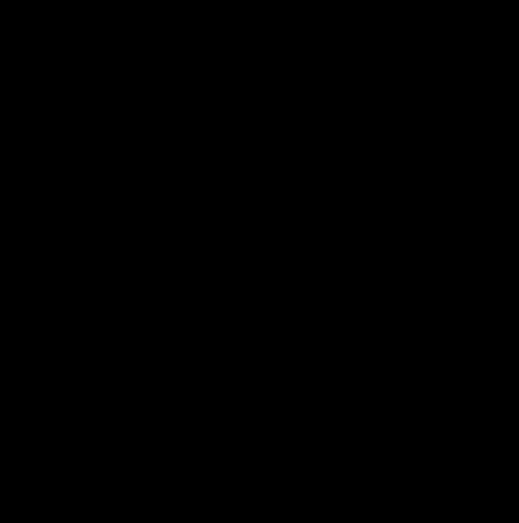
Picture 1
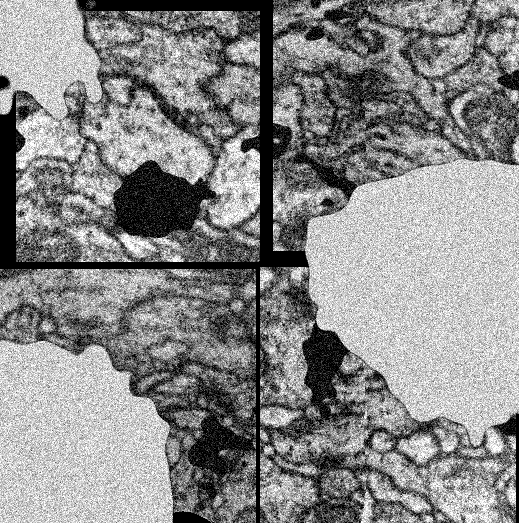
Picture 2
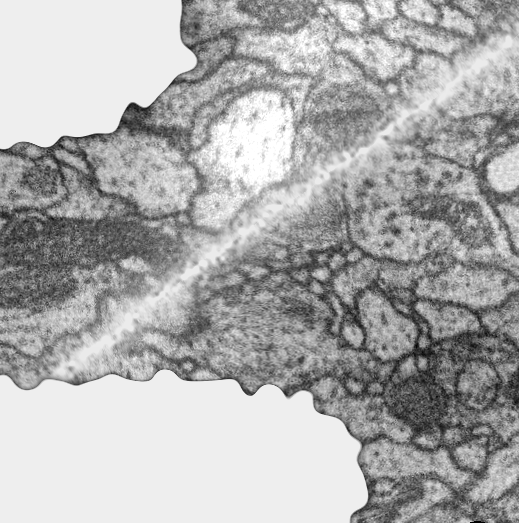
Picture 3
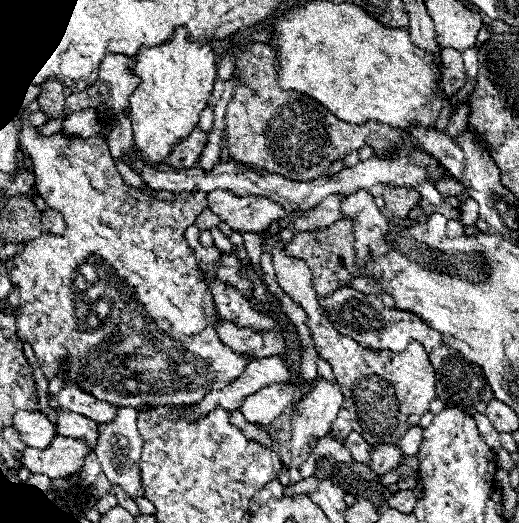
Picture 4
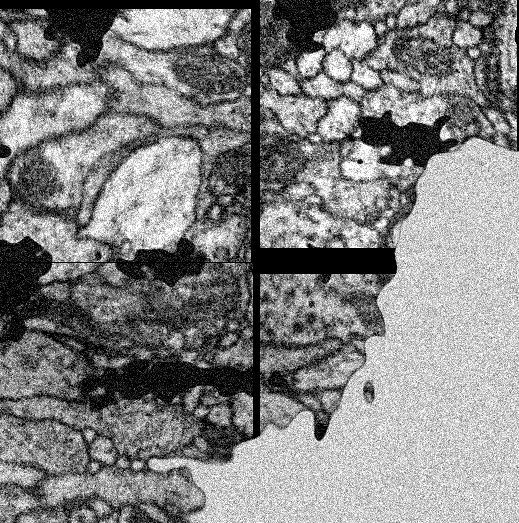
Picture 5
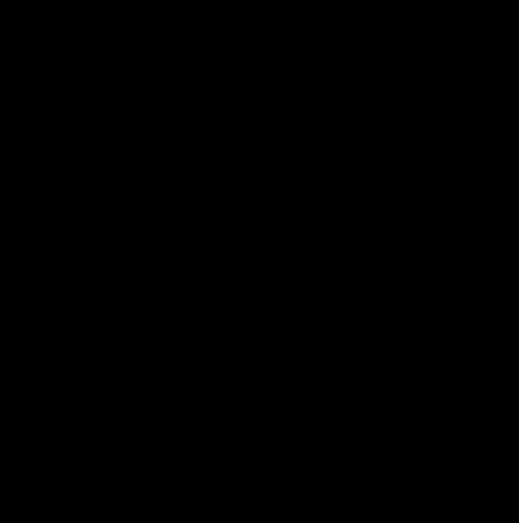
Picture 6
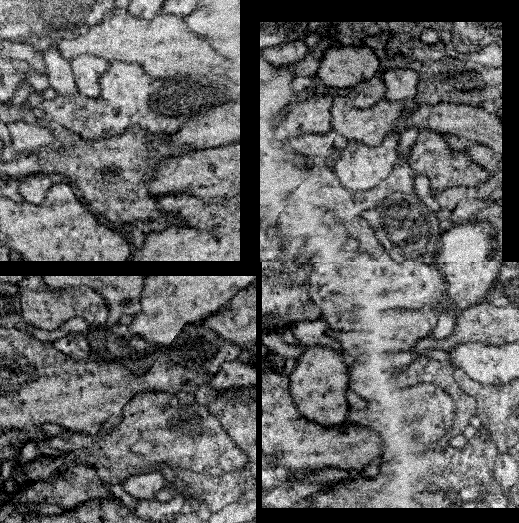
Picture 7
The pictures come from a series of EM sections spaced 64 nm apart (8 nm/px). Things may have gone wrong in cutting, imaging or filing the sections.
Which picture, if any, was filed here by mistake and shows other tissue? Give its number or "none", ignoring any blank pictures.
4

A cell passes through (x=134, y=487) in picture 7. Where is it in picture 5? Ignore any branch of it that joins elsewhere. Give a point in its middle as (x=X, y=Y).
(x=101, y=449)

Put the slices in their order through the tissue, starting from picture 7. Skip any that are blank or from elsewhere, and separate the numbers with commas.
7, 2, 3, 5

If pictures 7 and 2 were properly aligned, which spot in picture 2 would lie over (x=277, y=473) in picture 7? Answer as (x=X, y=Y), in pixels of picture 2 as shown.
(x=297, y=410)

